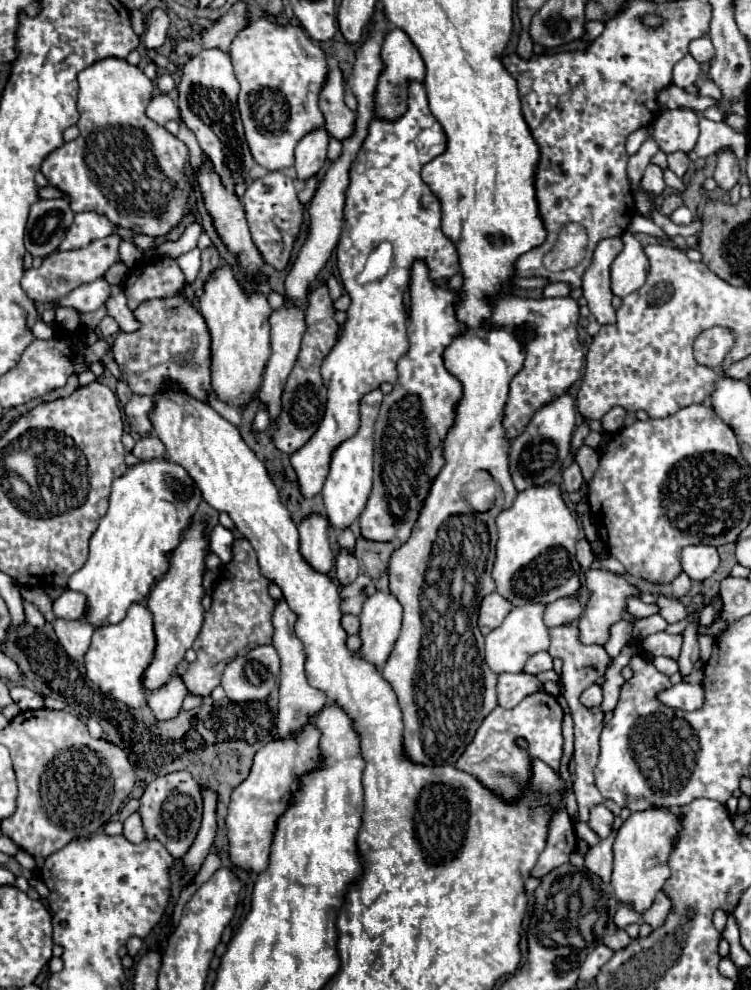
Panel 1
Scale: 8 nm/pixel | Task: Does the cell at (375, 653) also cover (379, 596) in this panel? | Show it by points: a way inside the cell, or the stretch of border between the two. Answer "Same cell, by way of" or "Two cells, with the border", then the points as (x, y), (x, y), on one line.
Same cell, by way of (381, 641)

